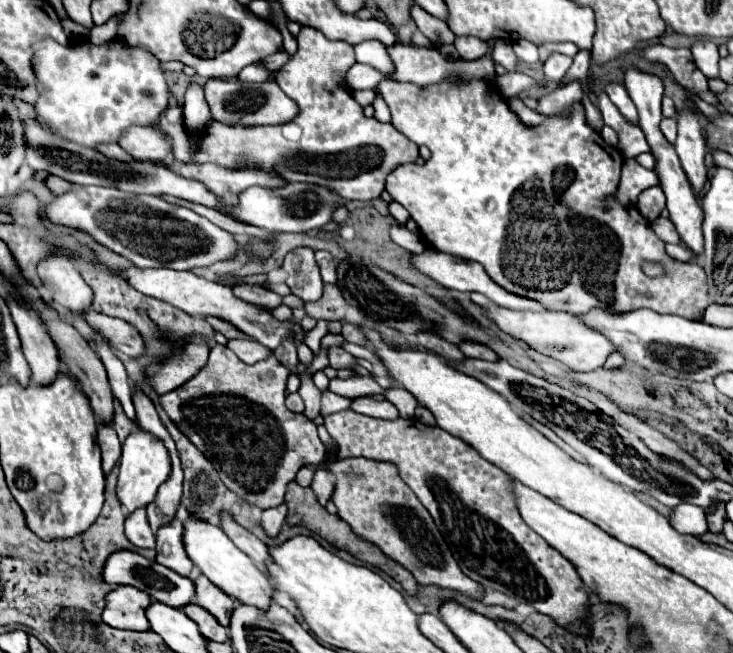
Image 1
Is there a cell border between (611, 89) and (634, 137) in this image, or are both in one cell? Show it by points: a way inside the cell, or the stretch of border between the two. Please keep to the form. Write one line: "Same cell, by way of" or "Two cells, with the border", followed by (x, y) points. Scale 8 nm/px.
Two cells, with the border (602, 90), (608, 95), (608, 98), (611, 100), (611, 103), (616, 105), (617, 111), (619, 111), (619, 113), (630, 124), (639, 125)

